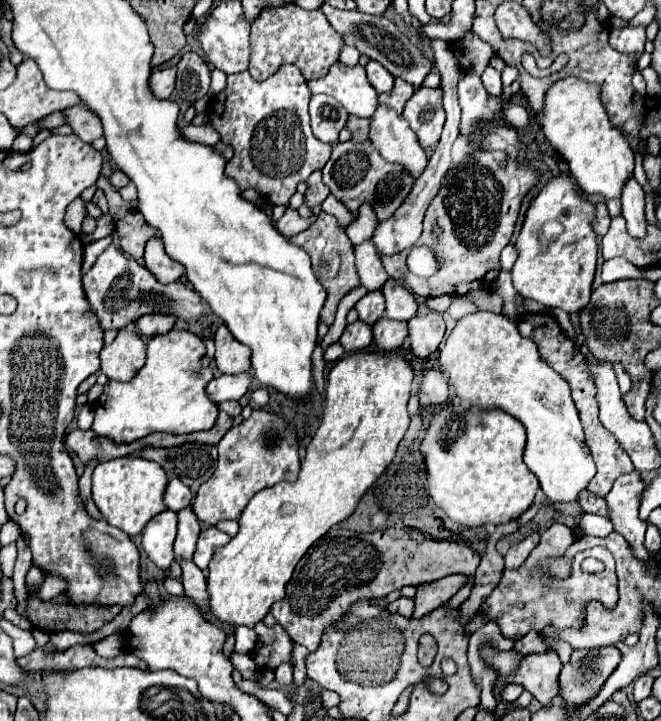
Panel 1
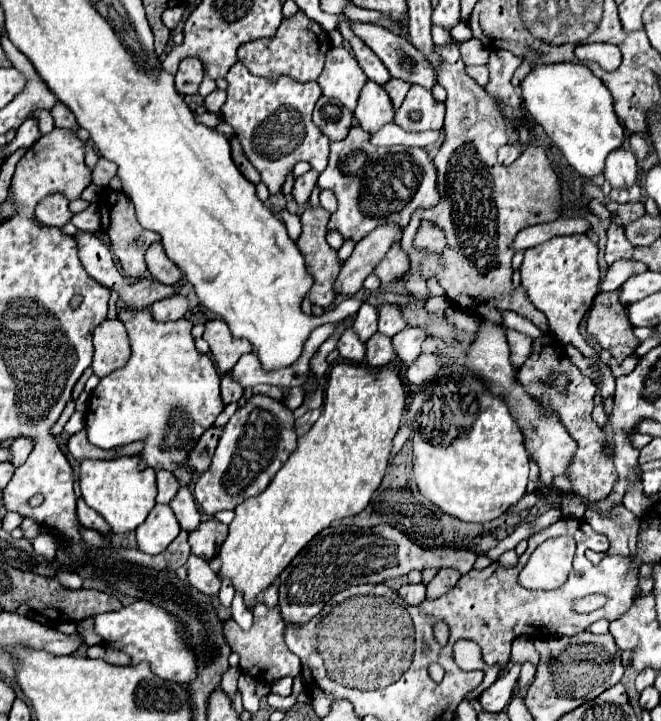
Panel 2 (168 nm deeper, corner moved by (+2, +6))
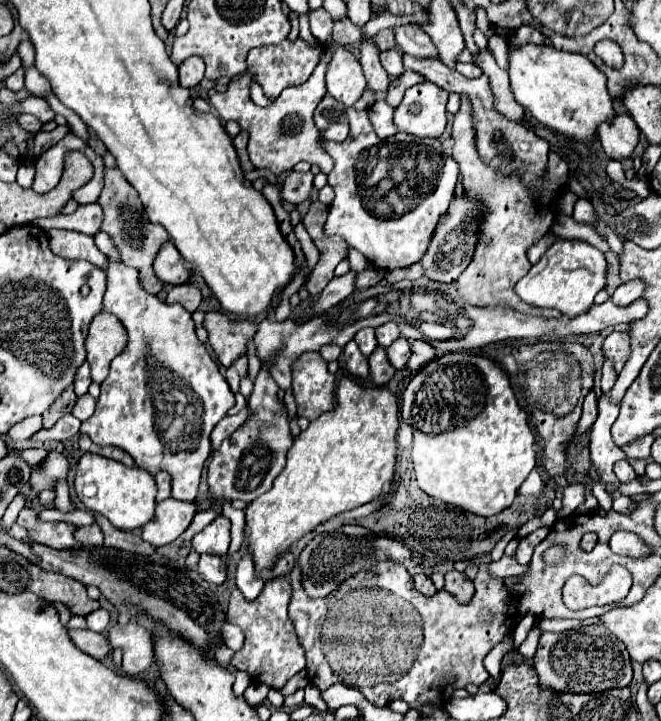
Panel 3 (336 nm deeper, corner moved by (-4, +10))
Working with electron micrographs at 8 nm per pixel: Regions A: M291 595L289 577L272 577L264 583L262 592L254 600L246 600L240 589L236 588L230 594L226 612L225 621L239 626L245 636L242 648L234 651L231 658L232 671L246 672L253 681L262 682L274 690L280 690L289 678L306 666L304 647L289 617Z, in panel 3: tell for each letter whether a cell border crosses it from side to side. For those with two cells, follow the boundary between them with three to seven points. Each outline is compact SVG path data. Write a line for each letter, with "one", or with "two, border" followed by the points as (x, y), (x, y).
A: one

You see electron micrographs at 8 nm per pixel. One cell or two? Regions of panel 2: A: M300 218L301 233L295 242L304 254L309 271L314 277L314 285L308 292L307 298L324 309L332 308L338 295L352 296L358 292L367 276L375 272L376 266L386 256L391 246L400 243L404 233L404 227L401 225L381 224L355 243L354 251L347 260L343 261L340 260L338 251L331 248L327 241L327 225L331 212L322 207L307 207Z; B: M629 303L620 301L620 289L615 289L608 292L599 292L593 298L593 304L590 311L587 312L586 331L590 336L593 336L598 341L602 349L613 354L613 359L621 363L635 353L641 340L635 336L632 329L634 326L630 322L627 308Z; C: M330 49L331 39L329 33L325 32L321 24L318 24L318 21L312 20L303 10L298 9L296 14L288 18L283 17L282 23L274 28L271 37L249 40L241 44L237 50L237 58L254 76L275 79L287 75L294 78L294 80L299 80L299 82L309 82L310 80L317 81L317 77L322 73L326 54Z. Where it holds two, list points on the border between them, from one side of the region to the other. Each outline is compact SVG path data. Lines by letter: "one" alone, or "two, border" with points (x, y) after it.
A: two, border (345, 261), (337, 273), (334, 283), (339, 294)
B: one
C: one

